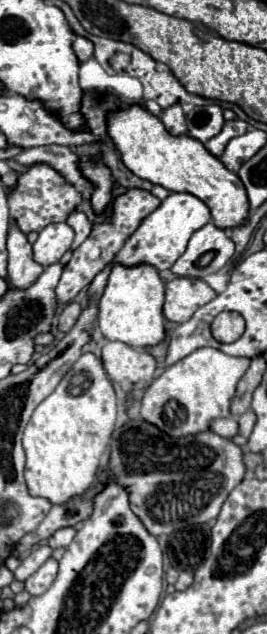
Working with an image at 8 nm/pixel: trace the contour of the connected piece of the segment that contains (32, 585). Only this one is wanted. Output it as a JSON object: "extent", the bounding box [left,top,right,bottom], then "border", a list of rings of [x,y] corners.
{"extent":[26,558,58,596],"border":[[[48,558],[48,560],[26,580],[26,590],[28,590],[32,596],[44,594],[44,592],[52,586],[56,574],[58,574],[58,562],[56,562],[54,558]]]}

